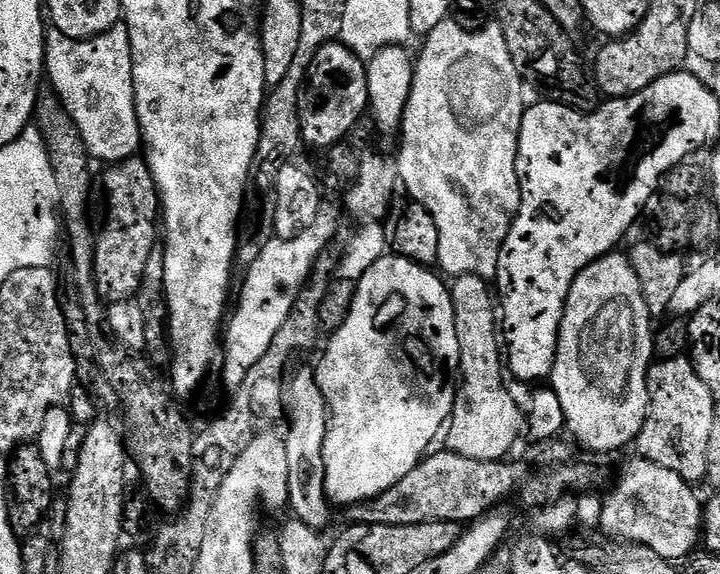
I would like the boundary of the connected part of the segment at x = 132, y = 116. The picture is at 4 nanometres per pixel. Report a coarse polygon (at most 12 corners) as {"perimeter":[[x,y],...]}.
{"perimeter":[[128,25],[49,27],[46,80],[93,161],[142,148]]}

